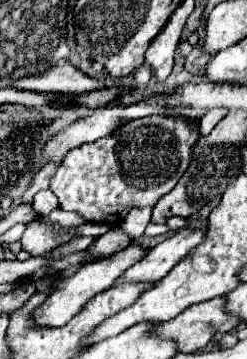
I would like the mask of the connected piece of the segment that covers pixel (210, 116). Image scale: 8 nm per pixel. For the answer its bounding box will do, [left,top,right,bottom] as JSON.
[199,108,227,134]

